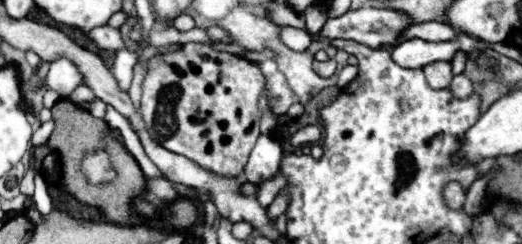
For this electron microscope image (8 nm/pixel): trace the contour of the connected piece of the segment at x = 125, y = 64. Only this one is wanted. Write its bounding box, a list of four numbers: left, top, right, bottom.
[113,50,137,90]

